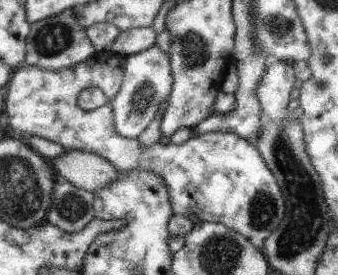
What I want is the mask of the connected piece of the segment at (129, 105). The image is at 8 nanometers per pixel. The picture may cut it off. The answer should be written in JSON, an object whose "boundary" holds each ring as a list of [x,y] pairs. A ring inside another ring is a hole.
{"boundary":[[[154,45],[124,58],[124,79],[118,94],[112,99],[115,130],[122,137],[137,138],[152,123],[160,104],[171,95],[173,77],[169,54]]]}

